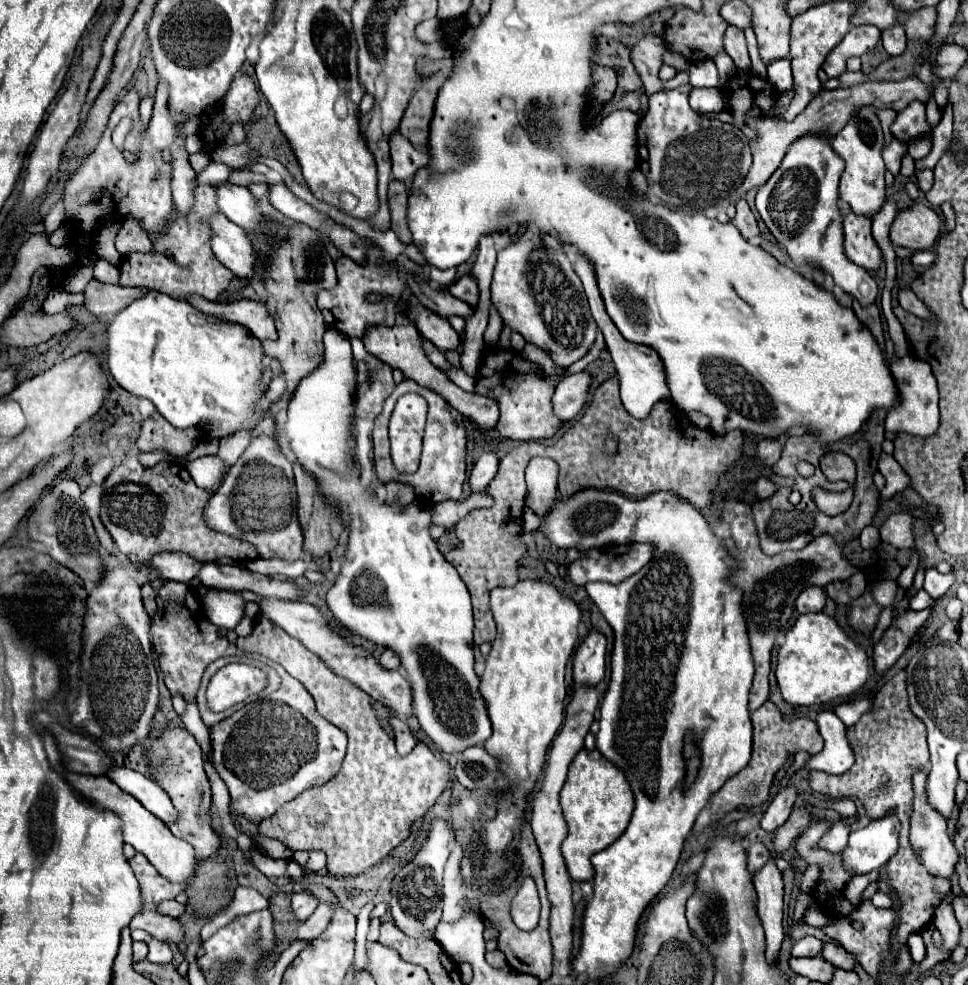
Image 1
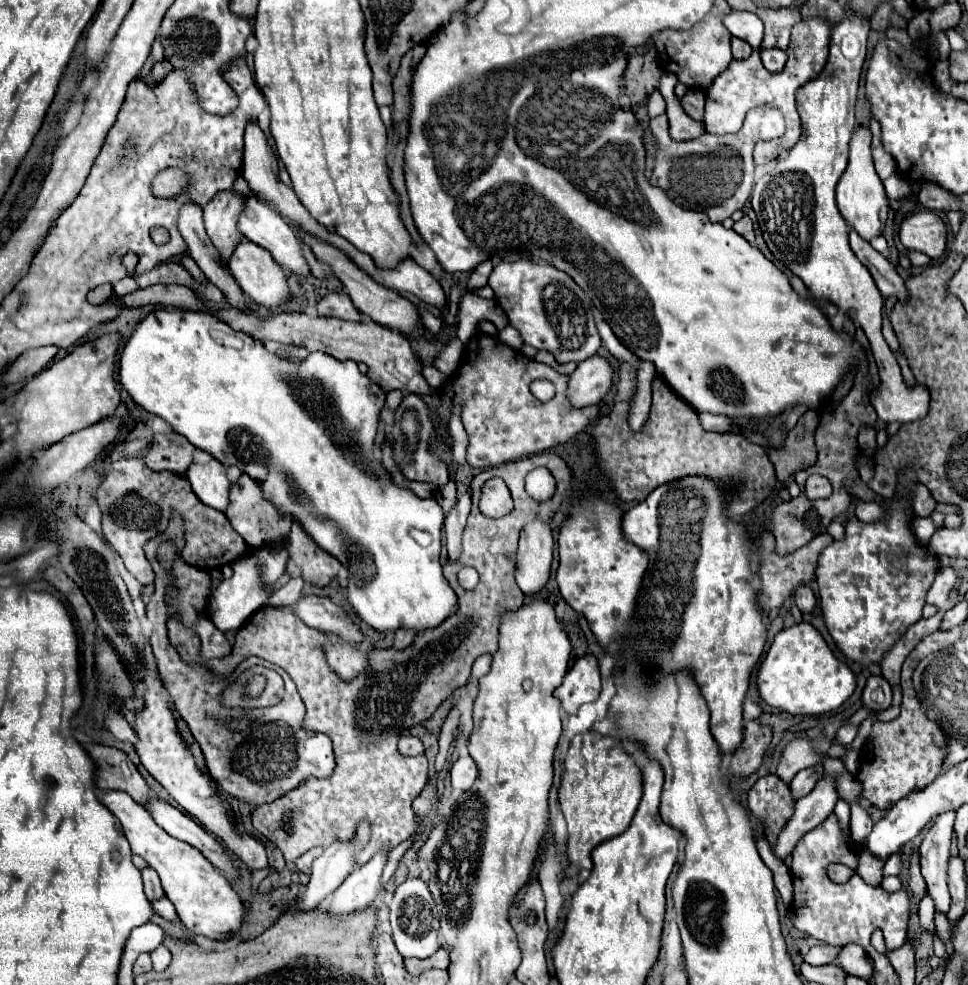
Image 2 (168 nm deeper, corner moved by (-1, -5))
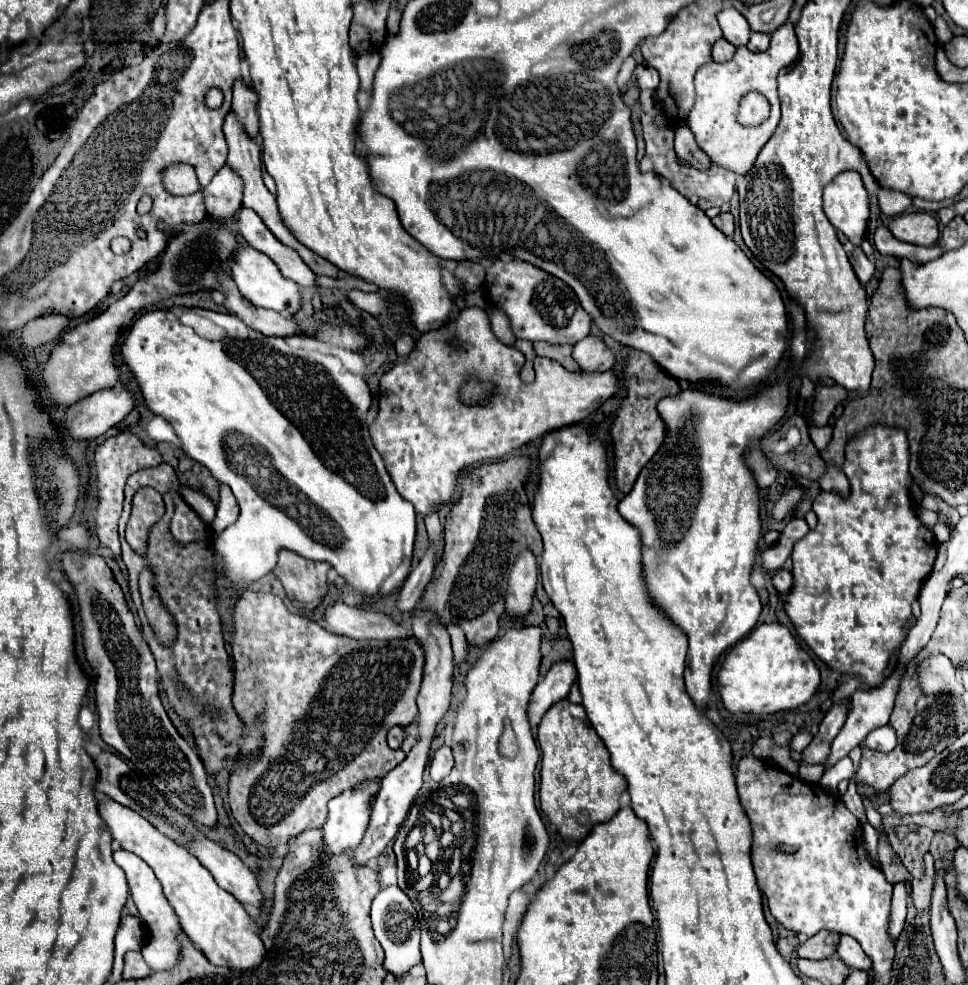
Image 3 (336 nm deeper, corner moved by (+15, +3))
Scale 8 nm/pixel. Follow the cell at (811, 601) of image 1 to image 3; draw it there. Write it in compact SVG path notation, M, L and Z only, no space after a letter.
M786 569L776 571L776 575L774 575L774 587L776 587L778 593L786 595L790 591L790 587L792 587L792 575L790 575L790 571L786 571Z

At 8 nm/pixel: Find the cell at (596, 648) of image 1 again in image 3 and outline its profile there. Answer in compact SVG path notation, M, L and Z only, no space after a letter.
M558 661L550 667L550 671L538 681L532 699L530 699L530 707L528 707L528 715L534 719L544 717L546 709L550 709L552 705L556 705L558 701L566 699L572 685L576 683L578 673L574 669L572 661Z

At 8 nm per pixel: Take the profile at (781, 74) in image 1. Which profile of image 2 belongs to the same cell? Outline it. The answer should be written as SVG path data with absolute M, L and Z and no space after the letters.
M760 49L760 57L762 57L762 63L768 71L778 71L778 69L784 69L784 63L786 63L786 51L782 49Z

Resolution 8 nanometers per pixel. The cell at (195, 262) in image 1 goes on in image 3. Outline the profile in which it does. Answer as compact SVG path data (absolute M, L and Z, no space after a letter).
M224 165L200 191L204 193L206 213L216 221L232 217L242 205L242 181L228 165Z

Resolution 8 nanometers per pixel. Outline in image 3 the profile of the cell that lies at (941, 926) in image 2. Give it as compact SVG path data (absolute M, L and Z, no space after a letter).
M929 852L924 855L924 866L924 877L912 881L912 901L920 915L930 909L930 893L932 893L932 885L936 877L934 858Z

